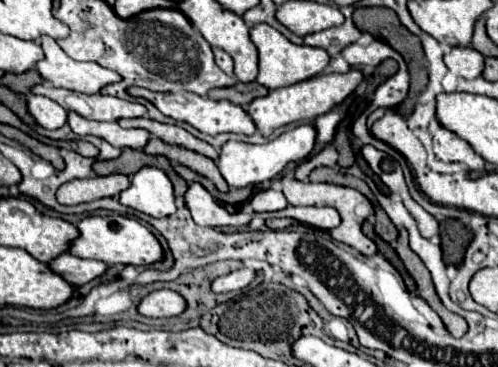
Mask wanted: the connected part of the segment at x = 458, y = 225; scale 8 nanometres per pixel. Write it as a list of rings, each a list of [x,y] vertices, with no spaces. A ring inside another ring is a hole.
[[[447,218],[441,222],[441,246],[447,264],[459,266],[463,262],[463,254],[471,244],[471,240],[473,240],[473,232],[461,220]]]

